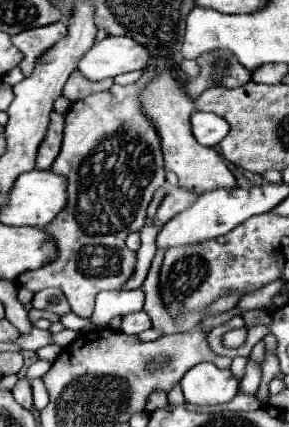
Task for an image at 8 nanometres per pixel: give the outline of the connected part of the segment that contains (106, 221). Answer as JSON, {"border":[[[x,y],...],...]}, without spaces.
{"border":[[[144,73],[138,83],[120,87],[114,85],[108,91],[92,93],[82,101],[72,103],[70,111],[66,113],[64,123],[64,139],[62,149],[56,161],[52,163],[52,171],[56,175],[64,175],[68,181],[68,203],[66,207],[42,227],[56,243],[56,257],[50,259],[46,265],[34,271],[24,271],[16,281],[18,285],[38,293],[46,287],[58,287],[64,291],[72,311],[80,317],[92,317],[94,313],[94,299],[98,291],[104,289],[120,289],[128,275],[132,275],[132,267],[136,263],[136,253],[130,251],[124,241],[128,233],[140,231],[146,223],[146,209],[152,201],[156,189],[160,189],[166,181],[164,177],[164,163],[160,151],[160,139],[156,139],[156,131],[152,131],[152,123],[144,117],[138,101],[140,89],[152,79],[152,73]]]}

